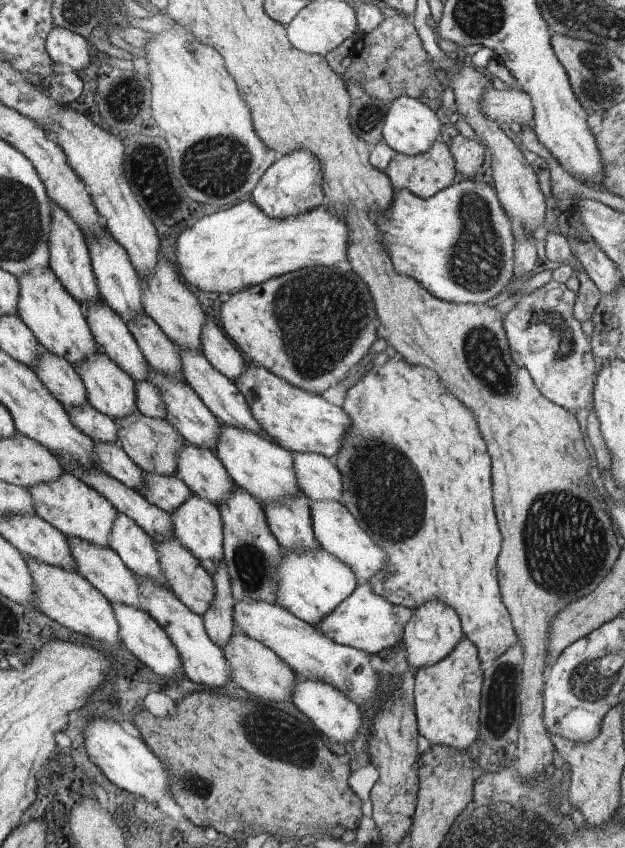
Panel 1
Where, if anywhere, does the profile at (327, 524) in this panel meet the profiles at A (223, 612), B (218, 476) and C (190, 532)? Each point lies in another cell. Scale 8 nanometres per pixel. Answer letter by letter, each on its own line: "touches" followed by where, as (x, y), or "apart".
A: apart
B: apart
C: apart

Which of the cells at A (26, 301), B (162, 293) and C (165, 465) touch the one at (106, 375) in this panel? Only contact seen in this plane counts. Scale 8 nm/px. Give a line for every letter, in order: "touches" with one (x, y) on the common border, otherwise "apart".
A: touches (85, 357)
B: apart
C: touches (125, 415)

